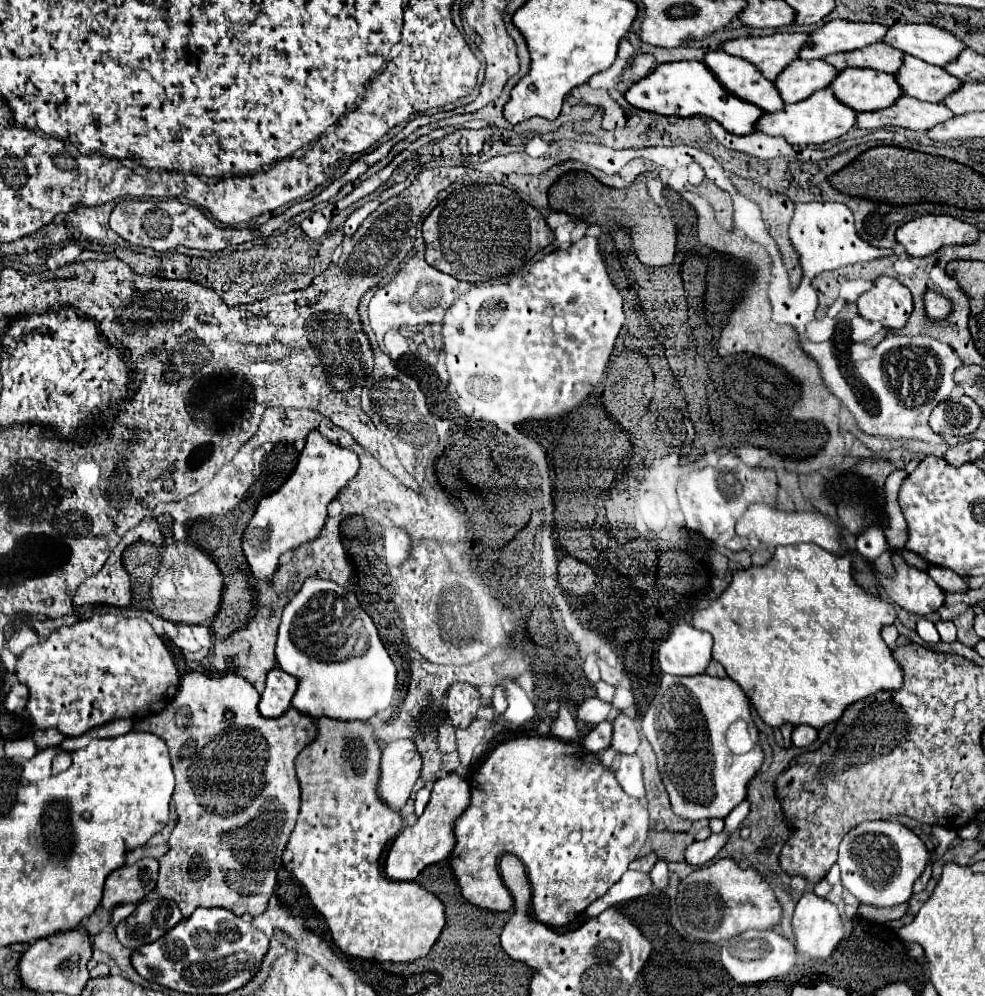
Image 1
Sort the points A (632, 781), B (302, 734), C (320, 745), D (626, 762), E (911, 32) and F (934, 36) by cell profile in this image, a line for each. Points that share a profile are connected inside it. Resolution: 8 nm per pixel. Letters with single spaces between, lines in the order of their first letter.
A D
B
C
E F

